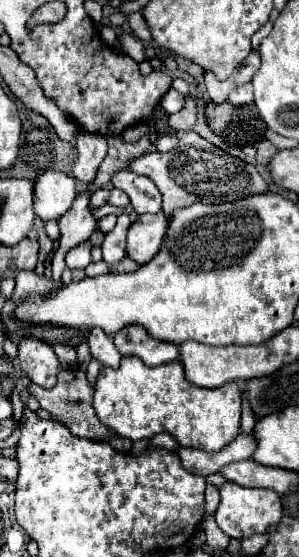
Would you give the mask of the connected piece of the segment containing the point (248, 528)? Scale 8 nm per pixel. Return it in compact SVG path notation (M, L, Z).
M225 482L221 486L221 502L215 512L217 526L229 536L229 538L251 538L255 534L265 534L269 526L277 526L283 516L283 504L281 496L273 490L265 488L243 488L233 482Z

